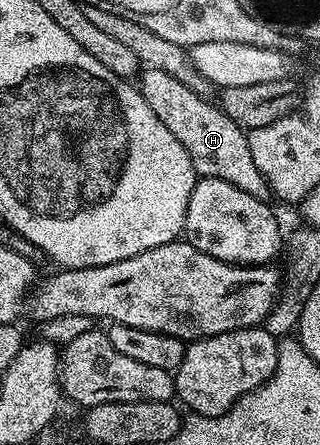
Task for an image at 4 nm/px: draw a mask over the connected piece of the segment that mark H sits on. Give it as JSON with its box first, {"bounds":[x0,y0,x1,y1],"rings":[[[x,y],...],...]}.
{"bounds":[137,69,272,201],"rings":[[[143,69],[137,88],[143,94],[145,103],[153,107],[153,115],[157,115],[157,119],[173,131],[173,139],[185,147],[199,177],[225,179],[225,183],[233,183],[233,187],[241,187],[241,191],[262,201],[272,196],[265,175],[261,175],[261,171],[257,171],[257,163],[253,163],[247,133],[237,127],[237,123],[233,123],[233,119],[229,119],[229,115],[225,115],[214,100],[197,95],[185,87],[185,83],[173,79],[173,75],[165,75],[165,71],[156,69]]]}

